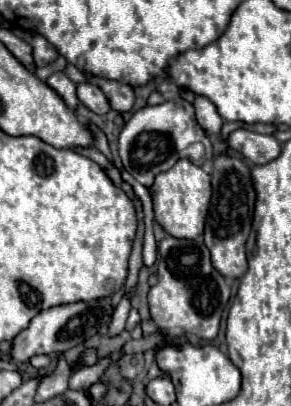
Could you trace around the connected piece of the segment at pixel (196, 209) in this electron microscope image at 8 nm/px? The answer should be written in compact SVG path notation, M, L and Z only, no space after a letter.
M183 158L171 170L155 176L155 182L149 188L149 194L153 198L155 220L163 226L167 234L175 238L189 238L189 240L203 234L205 216L211 200L211 176L203 168Z

